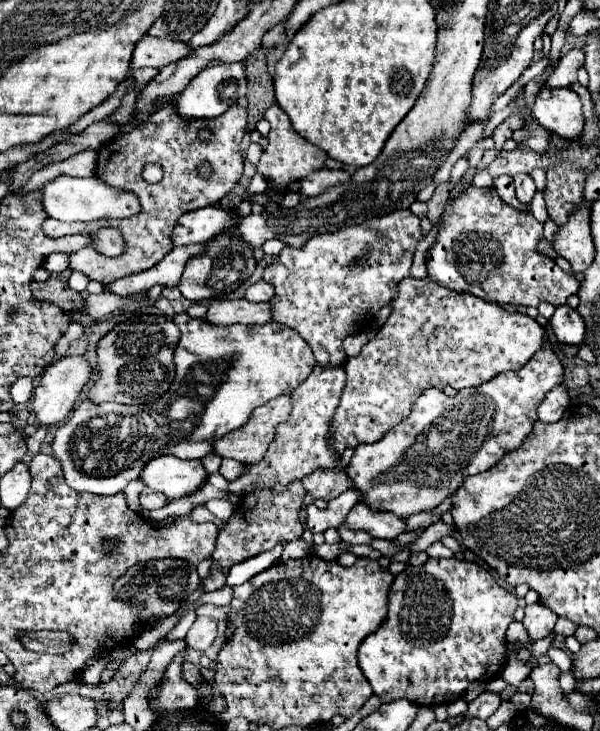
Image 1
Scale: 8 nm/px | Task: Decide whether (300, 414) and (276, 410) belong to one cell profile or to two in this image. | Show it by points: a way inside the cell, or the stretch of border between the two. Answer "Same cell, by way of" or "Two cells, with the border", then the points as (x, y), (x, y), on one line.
Two cells, with the border (247, 465), (255, 464), (262, 460), (268, 451), (268, 446), (274, 441), (278, 424), (285, 422), (288, 416), (290, 416), (292, 405), (290, 395)

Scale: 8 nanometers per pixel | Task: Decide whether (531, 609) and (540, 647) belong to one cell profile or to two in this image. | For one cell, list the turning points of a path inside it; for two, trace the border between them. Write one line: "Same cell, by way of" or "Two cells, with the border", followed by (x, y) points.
Two cells, with the border (531, 641), (539, 640), (540, 638), (545, 638), (549, 634), (554, 634)

